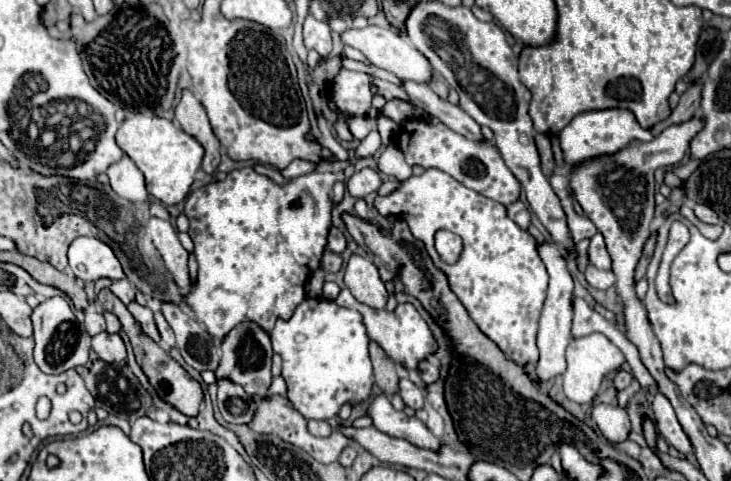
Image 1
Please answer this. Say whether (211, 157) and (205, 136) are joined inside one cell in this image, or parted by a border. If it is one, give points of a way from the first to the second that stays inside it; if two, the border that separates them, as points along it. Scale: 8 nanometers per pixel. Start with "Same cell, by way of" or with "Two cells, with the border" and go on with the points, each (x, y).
Same cell, by way of (211, 145)

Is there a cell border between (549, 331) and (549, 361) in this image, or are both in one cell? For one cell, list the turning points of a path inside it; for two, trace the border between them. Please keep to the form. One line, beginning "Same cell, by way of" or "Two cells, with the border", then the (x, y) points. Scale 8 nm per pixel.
Same cell, by way of (546, 346)

